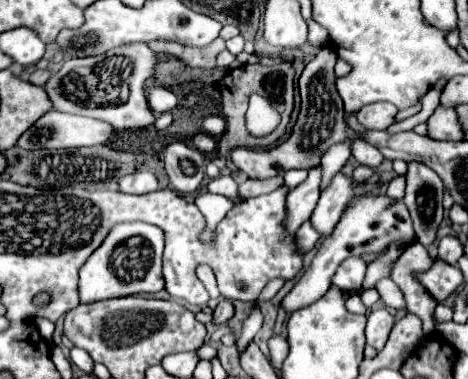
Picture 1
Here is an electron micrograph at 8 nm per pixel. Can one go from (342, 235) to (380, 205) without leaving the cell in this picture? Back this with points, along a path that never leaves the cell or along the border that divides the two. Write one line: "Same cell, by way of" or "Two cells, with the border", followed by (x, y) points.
Same cell, by way of (362, 220)

